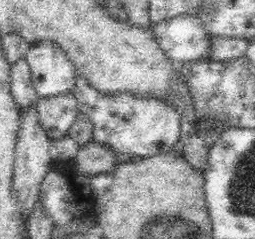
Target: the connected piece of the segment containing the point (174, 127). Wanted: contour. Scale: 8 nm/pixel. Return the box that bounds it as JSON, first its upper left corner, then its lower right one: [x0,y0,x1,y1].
[75,78,180,158]

